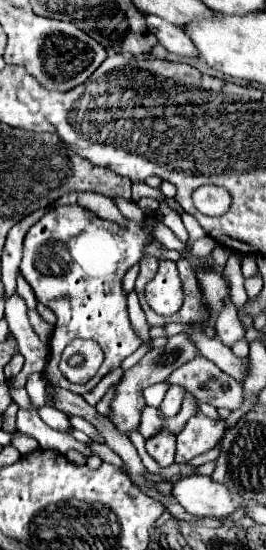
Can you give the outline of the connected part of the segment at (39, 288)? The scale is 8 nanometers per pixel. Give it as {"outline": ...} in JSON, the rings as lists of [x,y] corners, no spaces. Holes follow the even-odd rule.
{"outline":[[[79,205],[53,207],[27,231],[23,241],[21,275],[33,287],[37,301],[47,305],[57,315],[55,331],[49,343],[51,359],[47,363],[49,379],[55,385],[73,393],[91,391],[103,375],[117,369],[125,357],[139,349],[141,339],[137,339],[131,329],[121,279],[125,271],[143,257],[143,249],[151,243],[159,243],[153,221],[125,219],[125,225],[117,225],[89,213],[89,209],[81,209]],[[77,337],[99,341],[105,353],[101,369],[85,385],[67,381],[59,371],[63,349]]]}

